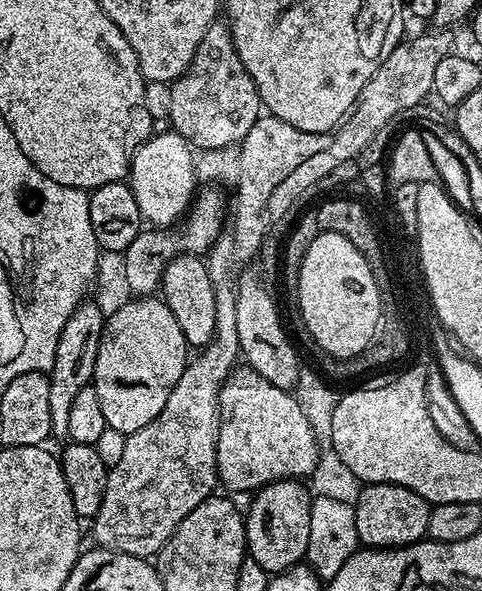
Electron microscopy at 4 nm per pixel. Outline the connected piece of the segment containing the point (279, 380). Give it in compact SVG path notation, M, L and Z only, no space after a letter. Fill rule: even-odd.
M250 272L243 276L241 273L236 280L236 334L240 334L240 352L245 363L256 370L256 374L268 378L272 386L290 390L297 382L294 378L294 359L300 356L300 352L286 337L286 328L282 325L282 316L278 313L273 294L255 276Z

